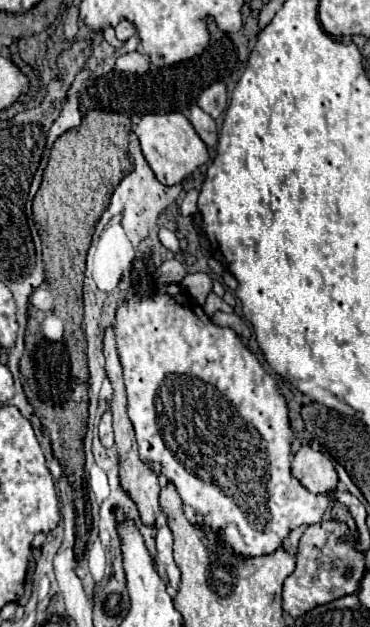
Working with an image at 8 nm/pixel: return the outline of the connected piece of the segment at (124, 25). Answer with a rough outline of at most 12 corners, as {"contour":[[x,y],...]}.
{"contour":[[122,19],[116,27],[116,37],[128,41],[136,27],[128,19]]}

